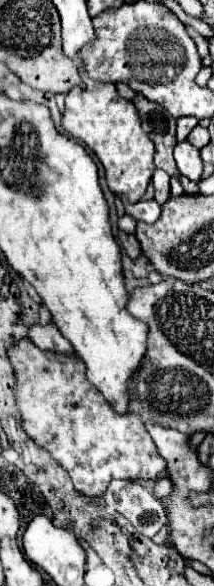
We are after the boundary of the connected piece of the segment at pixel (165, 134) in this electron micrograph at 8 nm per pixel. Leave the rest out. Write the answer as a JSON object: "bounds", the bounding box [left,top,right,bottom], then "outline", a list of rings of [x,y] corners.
{"bounds":[132,94,178,176],"outline":[[[136,94],[132,104],[136,106],[136,112],[144,126],[144,132],[154,142],[156,168],[162,168],[170,176],[174,176],[178,172],[176,162],[172,158],[172,150],[176,146],[176,120],[172,116],[168,116],[168,112],[164,112],[164,108],[160,104],[150,102],[140,94]]]}

